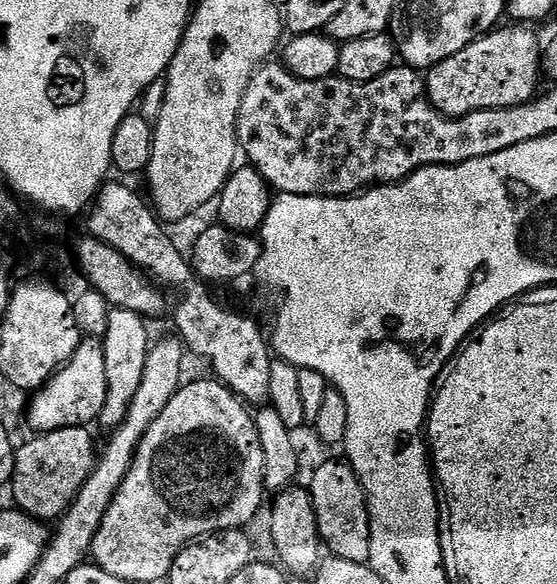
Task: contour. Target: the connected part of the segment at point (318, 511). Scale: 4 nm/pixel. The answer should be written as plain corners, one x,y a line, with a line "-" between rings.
340,461
323,463
307,483
309,494
313,497
317,531
324,549
332,557
351,560
351,564
366,564
371,556
369,500
352,466
348,461

